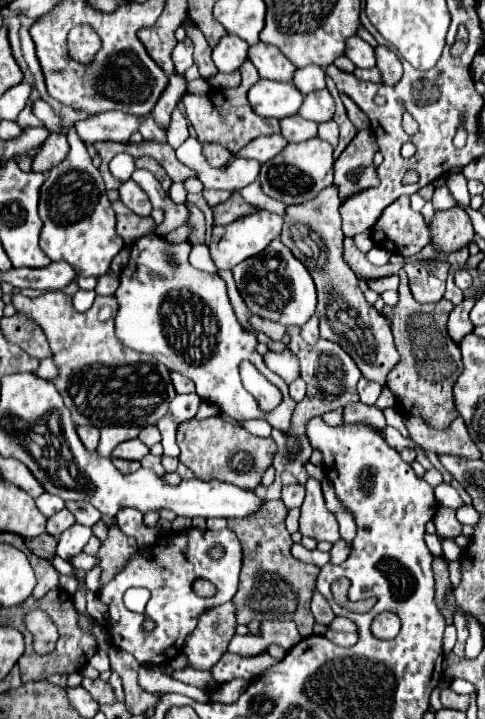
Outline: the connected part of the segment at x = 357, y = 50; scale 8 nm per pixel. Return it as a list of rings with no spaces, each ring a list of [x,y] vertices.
[[[357,35],[347,39],[345,57],[349,57],[349,59],[355,63],[355,67],[361,67],[361,69],[371,69],[371,67],[375,67],[373,47],[371,47],[369,43],[365,43],[363,39],[359,39]]]

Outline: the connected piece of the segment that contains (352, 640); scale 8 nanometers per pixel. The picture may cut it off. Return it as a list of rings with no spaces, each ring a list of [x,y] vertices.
[[[327,631],[325,633],[327,639],[331,639],[335,645],[341,645],[341,647],[353,647],[357,643],[357,633],[337,633],[337,631]]]

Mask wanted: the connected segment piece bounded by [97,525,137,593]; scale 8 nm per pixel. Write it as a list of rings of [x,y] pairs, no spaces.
[[[117,525],[109,527],[107,539],[101,543],[101,549],[97,553],[99,567],[101,567],[101,587],[97,593],[101,593],[103,585],[109,583],[125,565],[129,555],[133,555],[137,549],[137,543],[133,537],[127,537],[121,533]]]

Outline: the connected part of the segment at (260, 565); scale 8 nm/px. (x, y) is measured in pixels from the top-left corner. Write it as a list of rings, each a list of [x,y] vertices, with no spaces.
[[[267,501],[263,509],[251,517],[229,519],[227,527],[237,533],[243,547],[243,567],[239,575],[239,589],[231,599],[235,605],[237,623],[257,621],[293,621],[301,637],[313,635],[315,619],[309,603],[315,591],[319,567],[305,565],[291,555],[291,535],[285,529],[287,507],[283,501]]]

